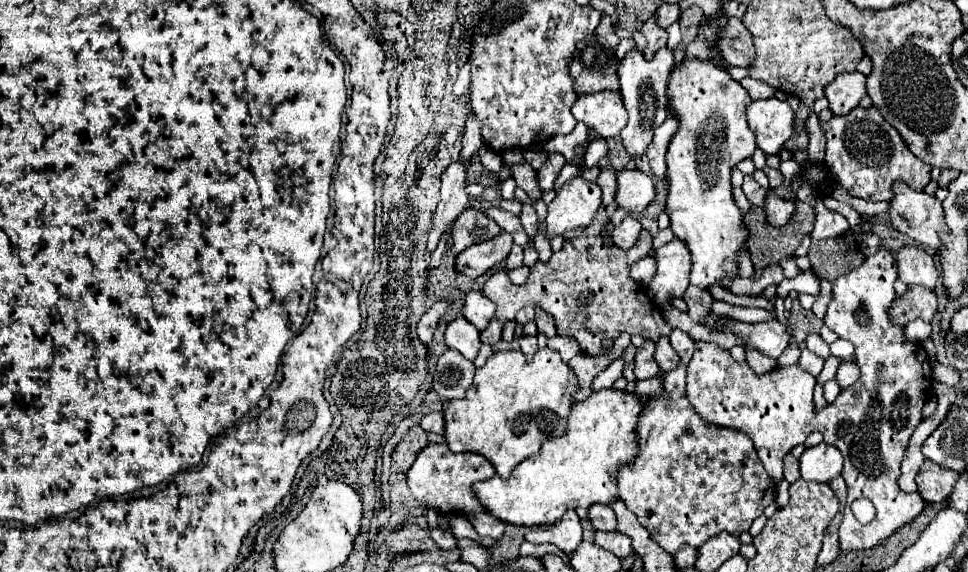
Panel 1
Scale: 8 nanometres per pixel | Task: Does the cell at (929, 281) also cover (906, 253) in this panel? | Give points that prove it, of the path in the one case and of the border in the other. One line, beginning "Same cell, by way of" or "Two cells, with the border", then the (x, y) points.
Same cell, by way of (927, 276)

